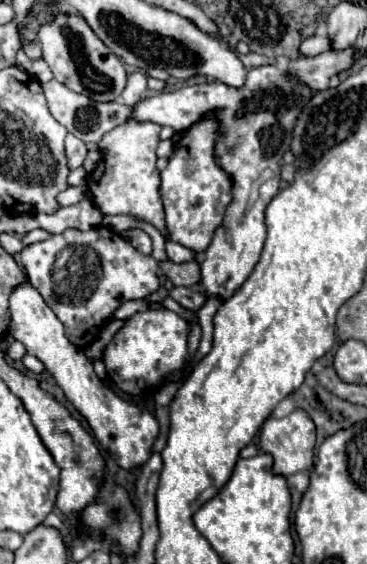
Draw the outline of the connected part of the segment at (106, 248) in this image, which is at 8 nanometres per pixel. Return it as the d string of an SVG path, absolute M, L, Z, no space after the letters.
M105 226L87 232L69 228L45 242L31 244L21 250L21 262L33 288L63 322L65 336L81 350L95 340L121 302L141 300L159 288L157 260L141 254L127 238Z

